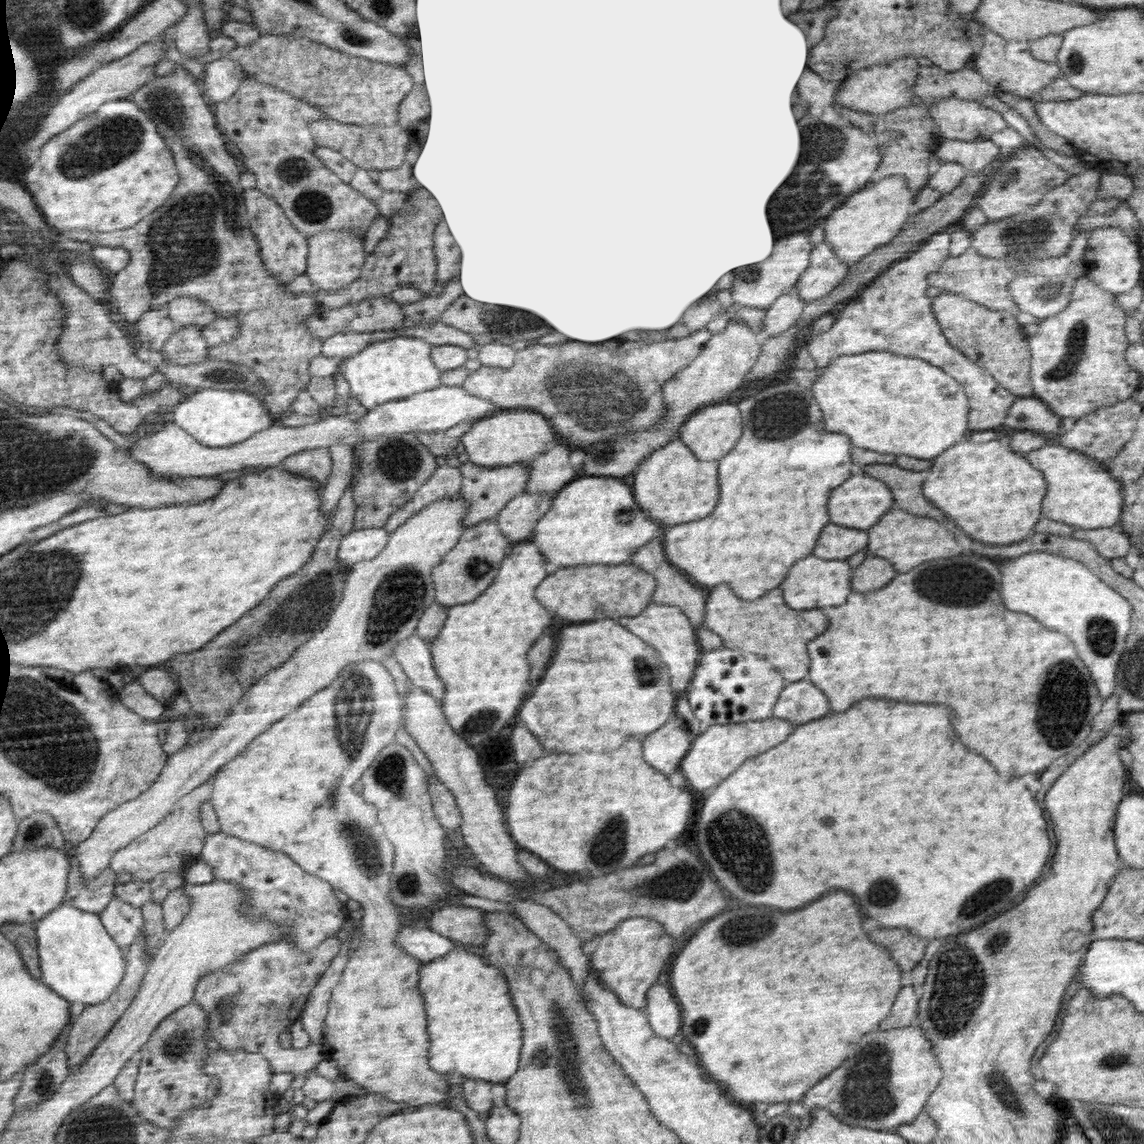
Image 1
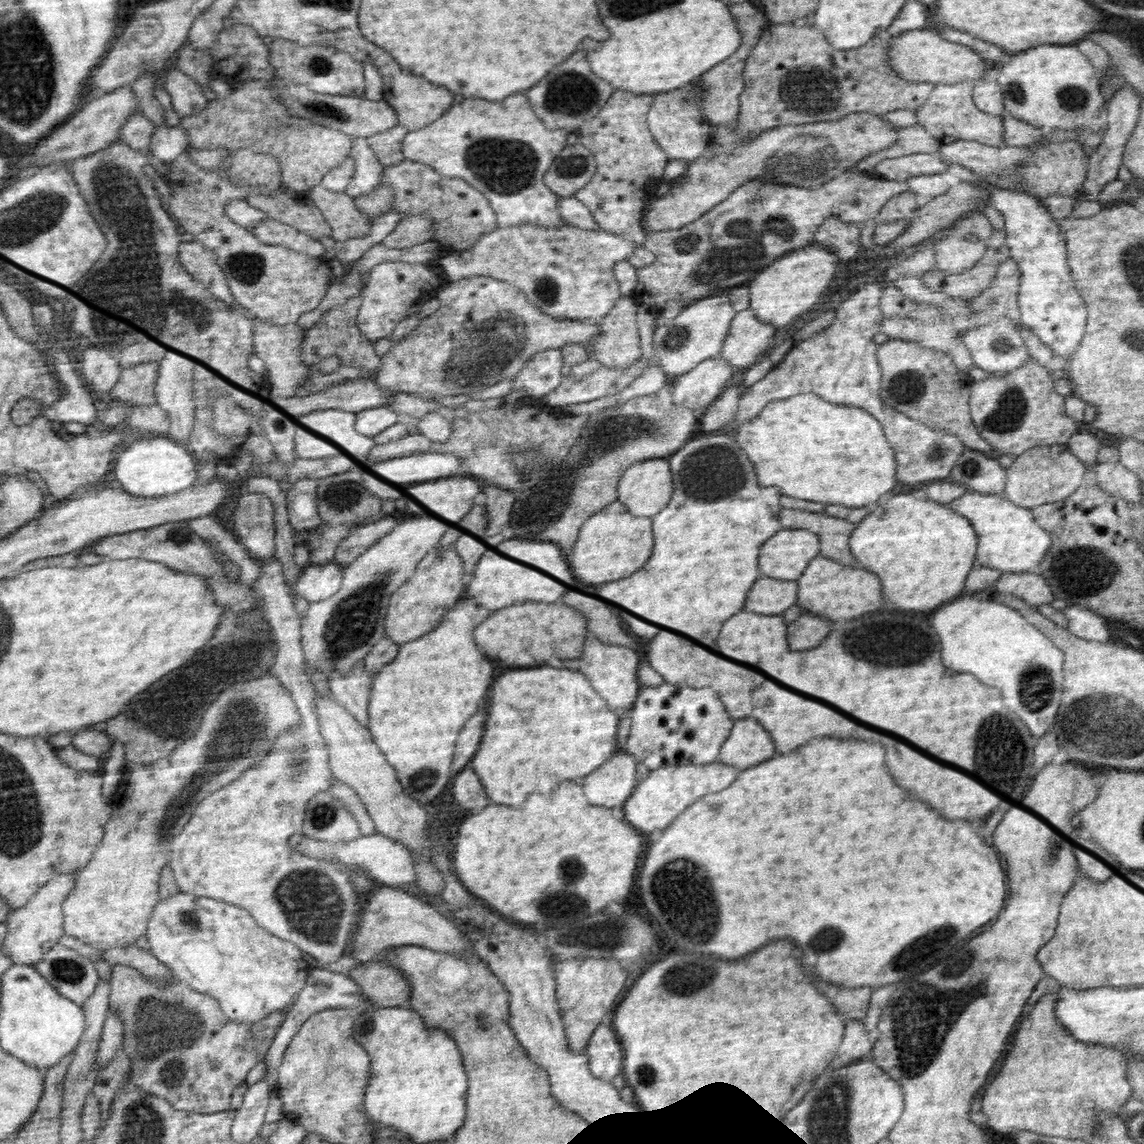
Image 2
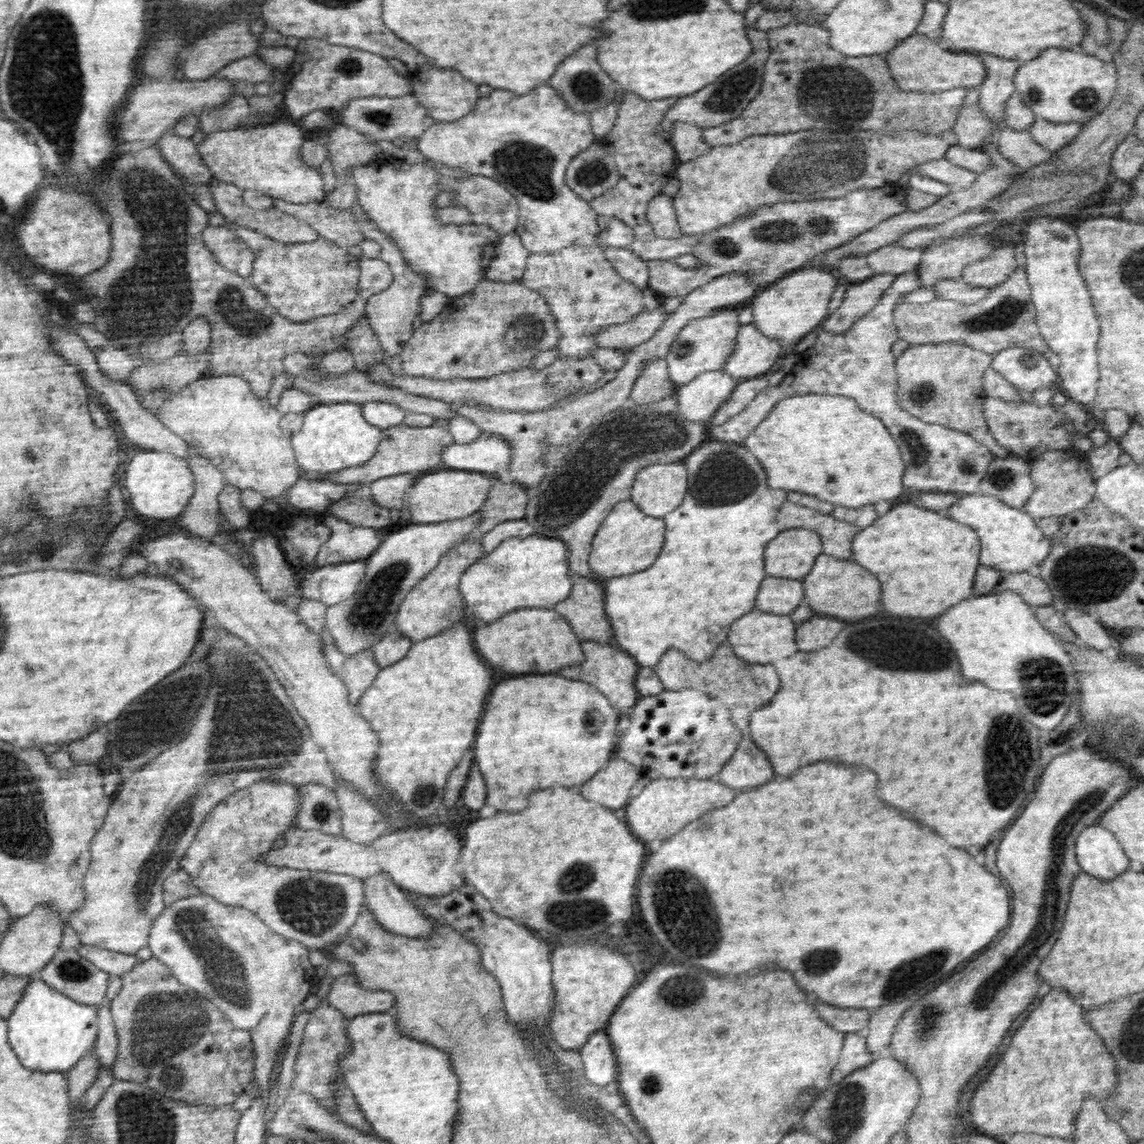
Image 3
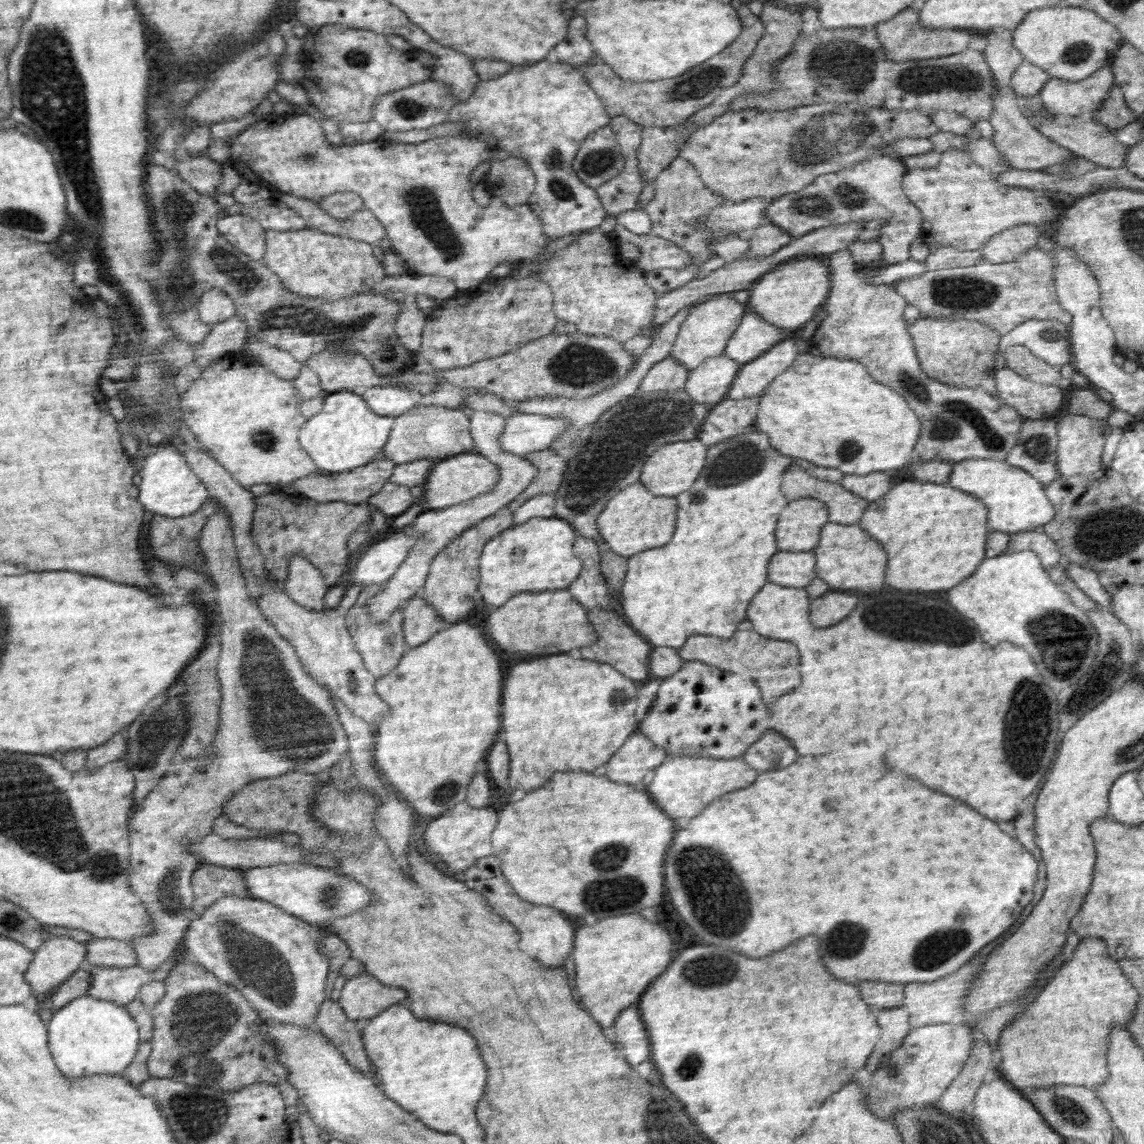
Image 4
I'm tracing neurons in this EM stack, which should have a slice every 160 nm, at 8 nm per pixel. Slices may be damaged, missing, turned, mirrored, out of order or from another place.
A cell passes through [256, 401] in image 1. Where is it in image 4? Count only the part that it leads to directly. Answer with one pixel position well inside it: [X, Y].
[169, 488]

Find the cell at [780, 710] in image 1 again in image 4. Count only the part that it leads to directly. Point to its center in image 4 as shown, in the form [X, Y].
[772, 752]

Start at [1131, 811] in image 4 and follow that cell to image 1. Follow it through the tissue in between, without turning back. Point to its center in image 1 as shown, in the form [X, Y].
[1142, 830]

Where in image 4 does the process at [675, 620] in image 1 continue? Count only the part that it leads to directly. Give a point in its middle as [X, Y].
[623, 648]

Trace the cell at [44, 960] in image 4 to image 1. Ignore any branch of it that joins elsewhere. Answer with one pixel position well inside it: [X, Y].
[384, 598]

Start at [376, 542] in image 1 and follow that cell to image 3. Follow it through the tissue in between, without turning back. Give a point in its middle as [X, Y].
[333, 585]

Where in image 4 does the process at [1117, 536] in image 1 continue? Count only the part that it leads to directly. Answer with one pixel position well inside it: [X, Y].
[1047, 550]

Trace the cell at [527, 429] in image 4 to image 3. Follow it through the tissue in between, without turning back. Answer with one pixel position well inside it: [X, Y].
[490, 454]

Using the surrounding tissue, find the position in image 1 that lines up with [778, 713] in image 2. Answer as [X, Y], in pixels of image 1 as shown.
[828, 676]

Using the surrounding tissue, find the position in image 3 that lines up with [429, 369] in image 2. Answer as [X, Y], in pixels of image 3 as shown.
[449, 362]

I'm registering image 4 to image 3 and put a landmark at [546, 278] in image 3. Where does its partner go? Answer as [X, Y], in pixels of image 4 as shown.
[557, 259]

